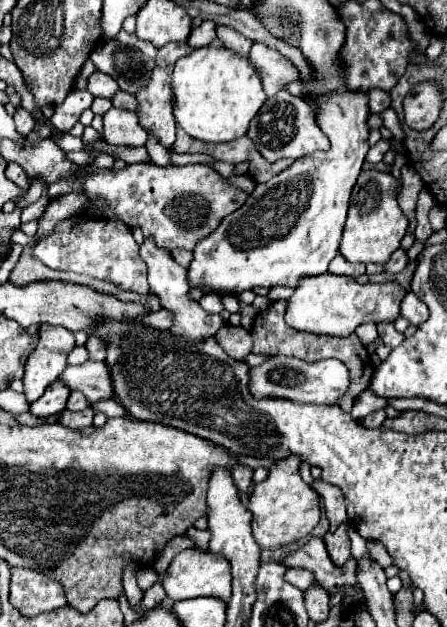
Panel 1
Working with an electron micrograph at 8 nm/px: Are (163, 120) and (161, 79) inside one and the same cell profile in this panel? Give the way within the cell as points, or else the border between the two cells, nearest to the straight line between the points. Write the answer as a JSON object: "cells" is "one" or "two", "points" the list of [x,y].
{"cells":"one","points":[[157,118]]}

